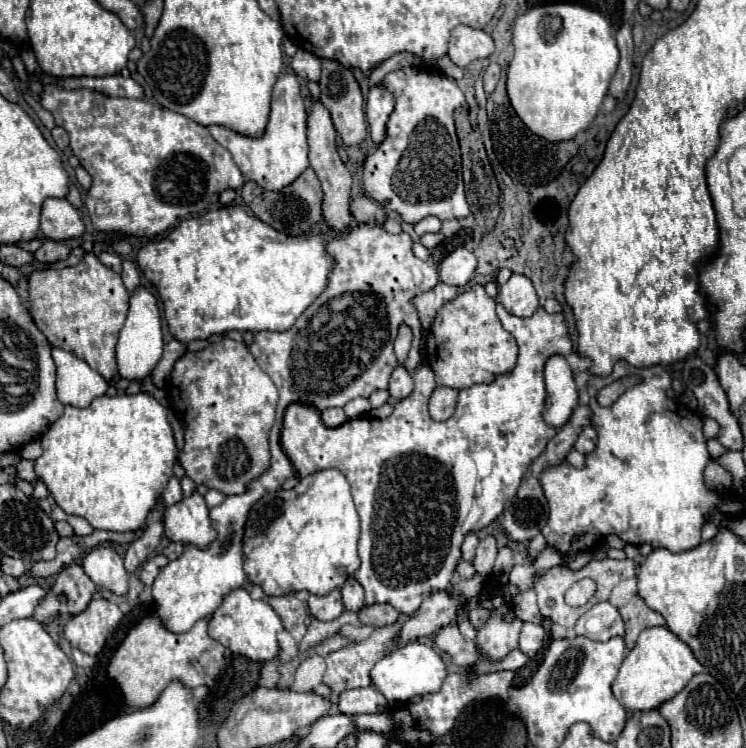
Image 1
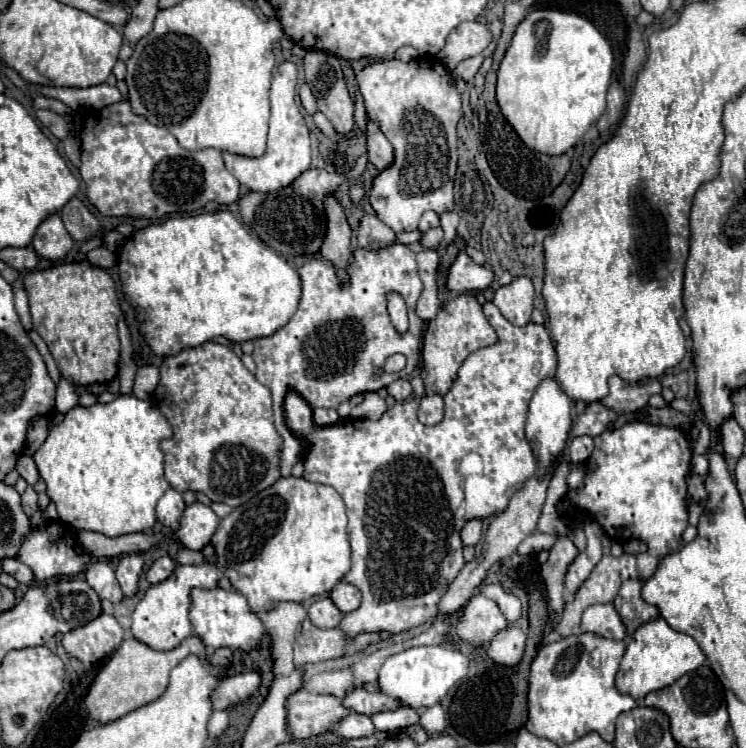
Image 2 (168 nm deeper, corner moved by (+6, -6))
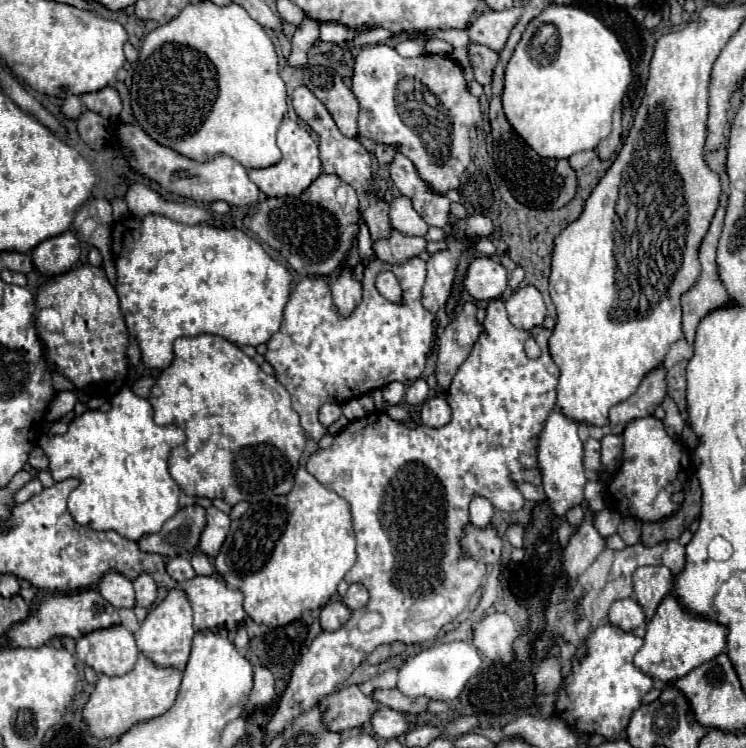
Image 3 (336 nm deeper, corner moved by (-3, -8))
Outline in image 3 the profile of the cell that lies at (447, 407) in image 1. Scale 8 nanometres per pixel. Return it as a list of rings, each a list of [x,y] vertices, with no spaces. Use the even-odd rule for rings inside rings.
[[[434,396],[434,398],[428,398],[422,408],[420,408],[420,418],[426,426],[430,428],[440,428],[440,426],[446,426],[452,418],[452,410],[446,402],[444,396]]]

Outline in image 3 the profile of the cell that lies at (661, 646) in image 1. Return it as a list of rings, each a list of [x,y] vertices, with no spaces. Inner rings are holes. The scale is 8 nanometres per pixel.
[[[670,594],[664,598],[654,618],[648,622],[644,644],[636,652],[634,664],[642,672],[648,672],[652,680],[668,684],[668,682],[676,682],[678,678],[684,678],[700,664],[714,660],[720,652],[724,652],[724,648],[726,648],[726,628],[706,618],[696,618],[688,614],[680,606],[680,602]]]

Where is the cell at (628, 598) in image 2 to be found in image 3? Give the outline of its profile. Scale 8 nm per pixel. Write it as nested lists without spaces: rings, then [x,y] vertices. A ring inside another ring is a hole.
[[[644,566],[632,576],[634,598],[644,608],[646,622],[652,620],[660,602],[672,592],[672,572],[666,566]]]

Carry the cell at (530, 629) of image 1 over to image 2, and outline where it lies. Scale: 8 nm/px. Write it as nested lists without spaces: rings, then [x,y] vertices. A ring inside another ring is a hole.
[[[511,624],[493,636],[485,654],[497,664],[517,666],[523,656],[523,650],[525,650],[525,638],[527,638],[525,632]]]

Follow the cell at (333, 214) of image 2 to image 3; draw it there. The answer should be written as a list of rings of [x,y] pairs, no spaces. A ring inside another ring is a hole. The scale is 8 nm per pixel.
[[[346,262],[342,264],[338,278],[332,280],[330,288],[332,288],[334,304],[338,306],[340,314],[344,314],[344,316],[350,314],[356,308],[356,304],[360,304],[360,300],[362,300],[362,284],[354,276],[354,268],[348,266]]]

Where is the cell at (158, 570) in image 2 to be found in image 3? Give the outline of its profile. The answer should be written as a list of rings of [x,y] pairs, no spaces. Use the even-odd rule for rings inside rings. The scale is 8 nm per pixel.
[[[176,556],[176,558],[168,560],[166,572],[168,572],[170,578],[174,578],[176,582],[184,582],[184,580],[190,580],[190,578],[196,576],[194,568],[190,566],[190,560],[188,560],[188,558],[182,558],[182,556]]]

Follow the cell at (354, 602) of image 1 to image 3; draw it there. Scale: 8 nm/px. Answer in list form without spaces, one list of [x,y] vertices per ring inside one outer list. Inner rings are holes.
[[[350,584],[346,596],[342,598],[344,604],[348,604],[350,610],[360,610],[366,608],[368,604],[368,590],[362,584]]]

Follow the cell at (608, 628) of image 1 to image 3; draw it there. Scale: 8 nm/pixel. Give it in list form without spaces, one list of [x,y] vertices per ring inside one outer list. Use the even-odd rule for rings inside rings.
[[[634,598],[616,600],[608,610],[608,622],[624,628],[624,632],[632,632],[634,636],[644,636],[646,622],[642,620],[642,608]]]

